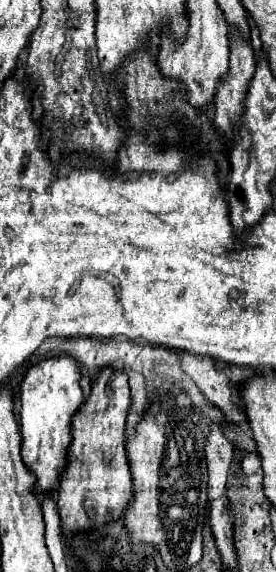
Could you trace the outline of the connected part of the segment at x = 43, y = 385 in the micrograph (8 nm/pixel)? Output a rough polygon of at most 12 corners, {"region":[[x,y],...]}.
{"region":[[73,357],[31,365],[19,387],[23,459],[37,495],[67,465],[83,401]]}

